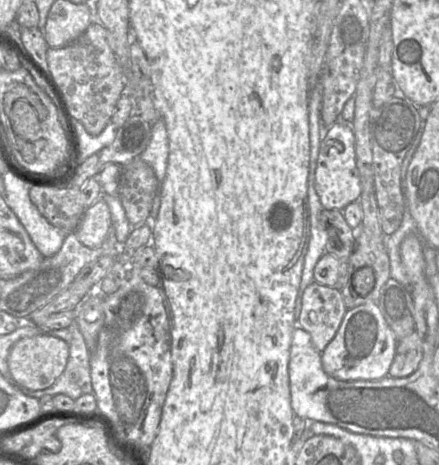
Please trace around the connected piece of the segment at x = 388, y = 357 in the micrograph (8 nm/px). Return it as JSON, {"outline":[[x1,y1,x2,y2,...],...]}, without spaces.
{"outline":[[363,304,347,310,335,337,321,352,323,369,342,381,379,380,389,373,397,342,377,304]]}

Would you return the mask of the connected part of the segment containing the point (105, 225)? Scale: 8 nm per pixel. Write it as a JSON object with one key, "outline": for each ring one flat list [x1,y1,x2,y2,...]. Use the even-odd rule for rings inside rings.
{"outline":[[99,198,87,207,74,231,78,240,91,249,99,248,112,229,111,213,106,202]]}

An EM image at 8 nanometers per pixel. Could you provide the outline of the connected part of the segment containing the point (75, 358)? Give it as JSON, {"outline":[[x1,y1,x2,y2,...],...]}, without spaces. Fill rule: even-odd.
{"outline":[[75,320,68,330,71,332,71,340,69,342,69,357,63,373,52,386,46,389,32,391,20,388,25,395,40,399,46,395,64,394,76,400,84,394,93,392,90,351]]}

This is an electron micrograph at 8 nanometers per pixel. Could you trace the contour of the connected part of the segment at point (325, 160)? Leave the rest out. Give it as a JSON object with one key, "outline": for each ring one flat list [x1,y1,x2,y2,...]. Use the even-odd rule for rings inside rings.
{"outline":[[336,122,320,143,316,167,315,190,325,210,343,211,362,195,361,177,356,162,356,144,353,122]]}

